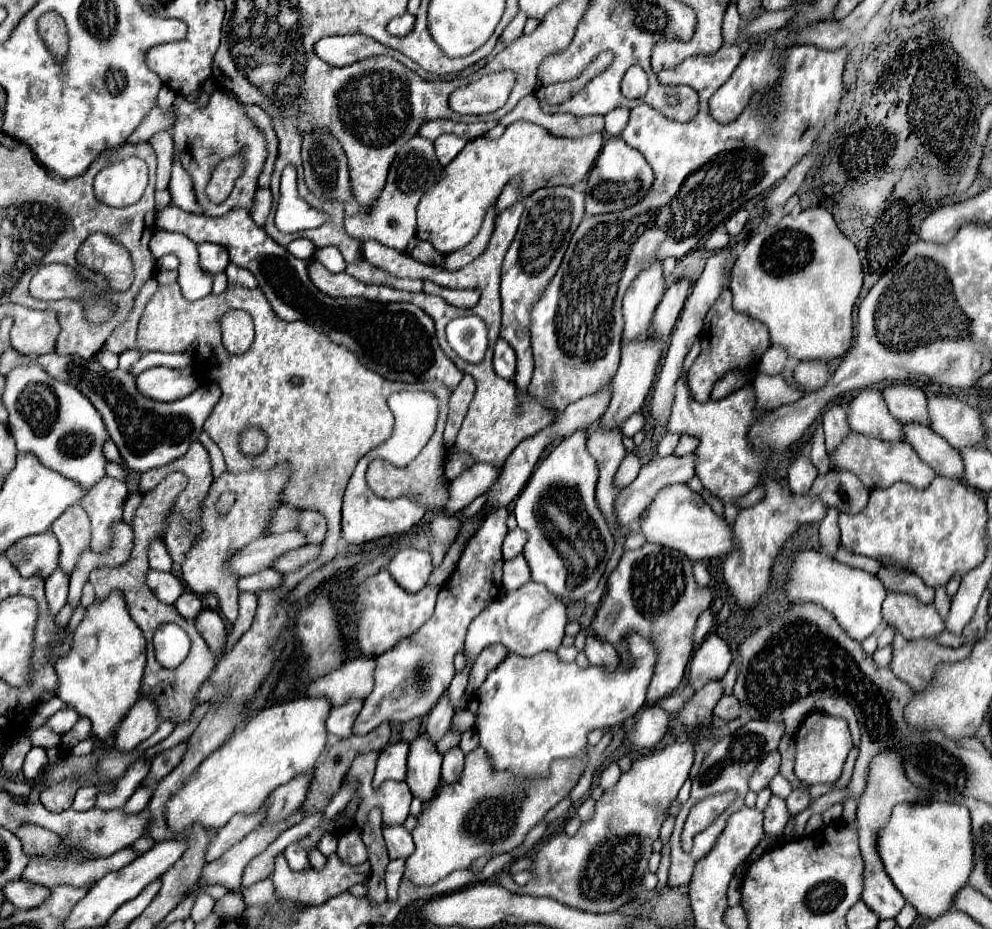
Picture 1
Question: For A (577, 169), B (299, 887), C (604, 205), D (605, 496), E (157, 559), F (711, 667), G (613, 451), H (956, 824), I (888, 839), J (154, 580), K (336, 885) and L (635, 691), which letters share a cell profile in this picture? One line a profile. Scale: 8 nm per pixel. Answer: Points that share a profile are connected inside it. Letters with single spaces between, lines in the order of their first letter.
A
B K
C
D G
E
F
H I
J
L

